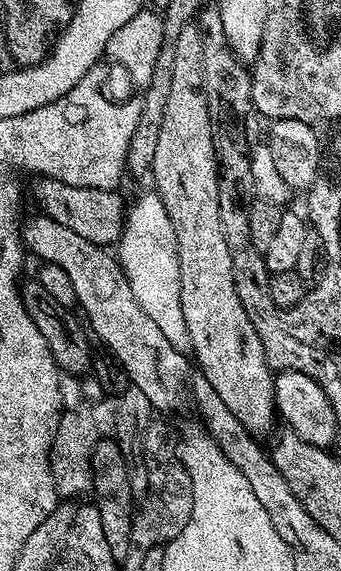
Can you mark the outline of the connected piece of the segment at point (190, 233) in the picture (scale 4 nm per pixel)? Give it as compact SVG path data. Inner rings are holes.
M190 25L183 29L183 33L179 33L178 40L175 41L175 62L174 70L171 76L171 90L167 97L167 106L163 113L163 126L159 128L159 141L155 148L155 161L151 168L151 176L153 175L153 183L155 193L163 201L163 205L167 209L167 217L171 217L171 225L175 225L175 241L177 242L177 252L179 253L179 285L181 286L181 300L183 301L183 321L187 321L187 333L189 334L188 346L193 347L191 350L192 358L195 360L196 366L205 374L207 381L211 385L211 389L215 389L215 393L219 393L219 401L223 401L223 405L227 405L227 409L231 409L231 413L235 413L235 417L239 417L241 424L255 437L262 437L273 427L273 422L278 422L277 402L275 401L275 389L273 388L273 380L275 378L274 368L269 366L269 359L265 356L263 349L263 341L259 337L259 333L255 329L255 325L251 321L251 317L247 313L247 309L243 309L243 301L239 301L239 293L235 289L235 273L231 265L231 249L227 245L227 237L223 233L223 221L219 213L219 181L217 180L217 154L215 153L215 145L213 144L213 126L211 125L211 117L209 116L209 98L205 92L203 85L203 37L201 36L201 28L196 25Z

